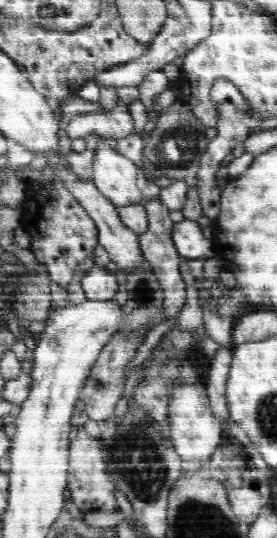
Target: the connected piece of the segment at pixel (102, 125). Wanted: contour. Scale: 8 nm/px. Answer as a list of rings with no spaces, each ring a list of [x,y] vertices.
[[[115,107],[109,111],[95,111],[85,116],[73,116],[71,122],[65,127],[65,134],[71,139],[84,138],[88,134],[95,133],[115,143],[122,138],[133,135],[133,116],[129,109]]]

